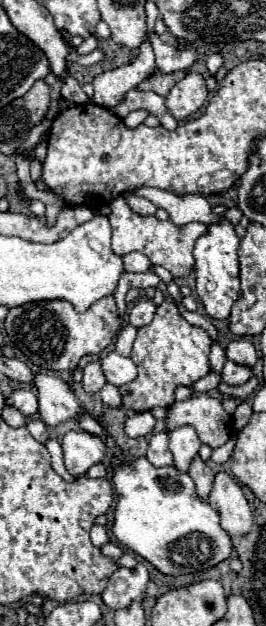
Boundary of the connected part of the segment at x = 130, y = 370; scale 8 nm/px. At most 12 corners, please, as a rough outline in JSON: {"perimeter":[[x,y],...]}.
{"perimeter":[[118,352],[100,358],[106,382],[114,386],[136,378],[136,366]]}

